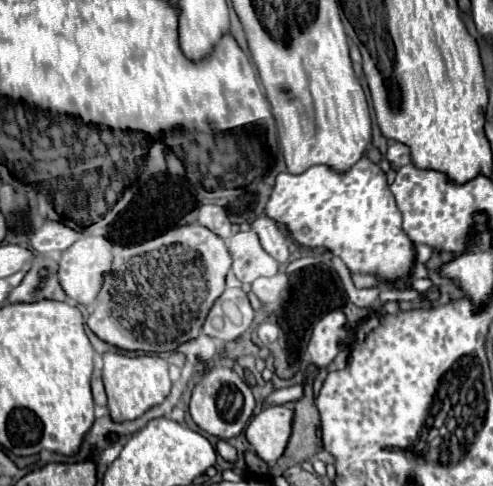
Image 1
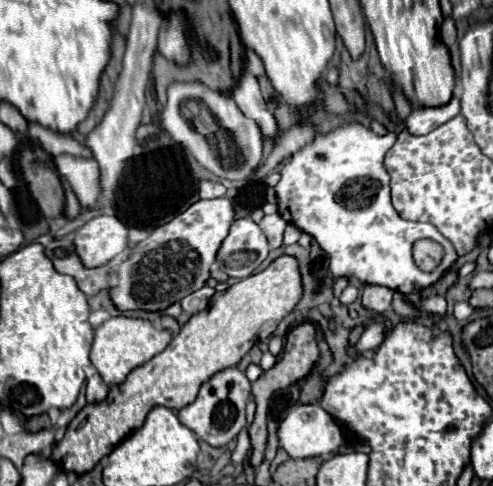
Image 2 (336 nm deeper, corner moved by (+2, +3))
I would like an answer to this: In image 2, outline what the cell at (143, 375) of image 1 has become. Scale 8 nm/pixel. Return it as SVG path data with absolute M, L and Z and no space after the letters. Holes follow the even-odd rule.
M114 316L100 324L94 334L92 350L90 350L90 360L102 380L108 386L120 384L126 380L126 376L136 368L160 354L172 340L172 332L164 328L156 328L150 320L144 318L128 318L128 316Z

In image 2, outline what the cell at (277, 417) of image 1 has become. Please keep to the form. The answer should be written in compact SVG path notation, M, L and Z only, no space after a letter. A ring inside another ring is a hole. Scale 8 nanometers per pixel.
M297 404L289 408L286 417L280 422L278 438L282 448L290 454L290 458L314 458L314 456L326 456L342 444L342 432L336 420L324 412L318 404Z

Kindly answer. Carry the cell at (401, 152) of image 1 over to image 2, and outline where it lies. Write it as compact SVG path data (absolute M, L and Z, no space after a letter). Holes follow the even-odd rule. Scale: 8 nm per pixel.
M456 96L450 98L448 104L442 106L418 106L412 110L412 114L406 118L406 126L412 134L422 136L438 128L440 124L448 122L450 118L460 114L460 100Z

